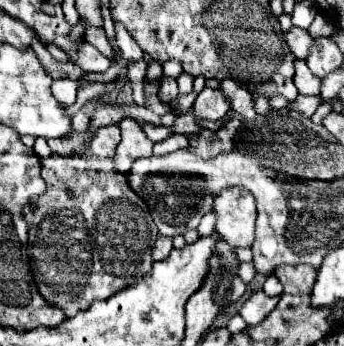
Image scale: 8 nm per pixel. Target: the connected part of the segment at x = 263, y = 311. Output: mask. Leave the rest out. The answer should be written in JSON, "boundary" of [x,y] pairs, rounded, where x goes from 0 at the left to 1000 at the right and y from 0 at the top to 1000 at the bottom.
{"boundary":[[[750,838],[709,873],[698,913],[715,925],[721,942],[744,942],[797,896],[802,879],[808,879],[808,861],[779,861],[762,838]]]}

